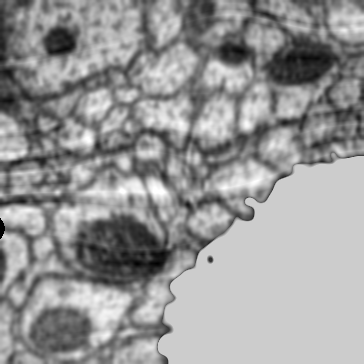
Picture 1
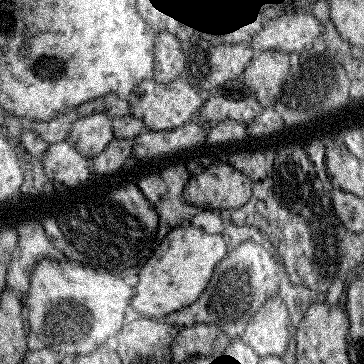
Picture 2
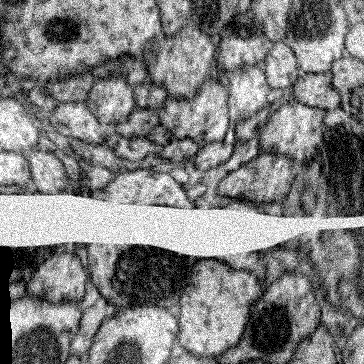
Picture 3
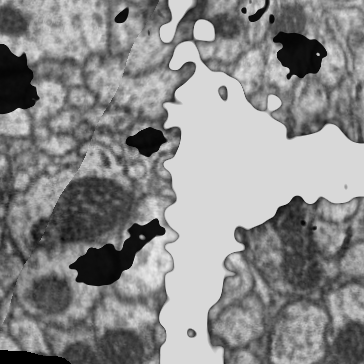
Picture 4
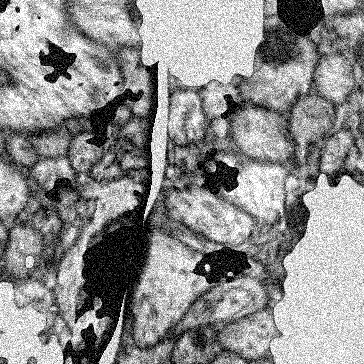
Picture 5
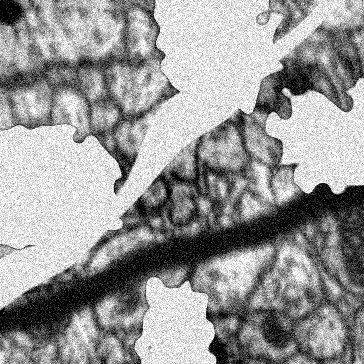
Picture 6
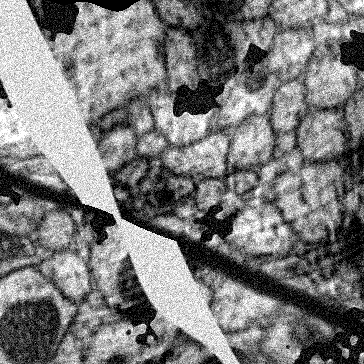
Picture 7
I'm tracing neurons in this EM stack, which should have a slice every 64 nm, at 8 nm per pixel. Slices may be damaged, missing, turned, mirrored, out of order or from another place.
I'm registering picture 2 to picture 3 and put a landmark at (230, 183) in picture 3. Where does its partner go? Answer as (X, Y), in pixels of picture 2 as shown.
(193, 187)

